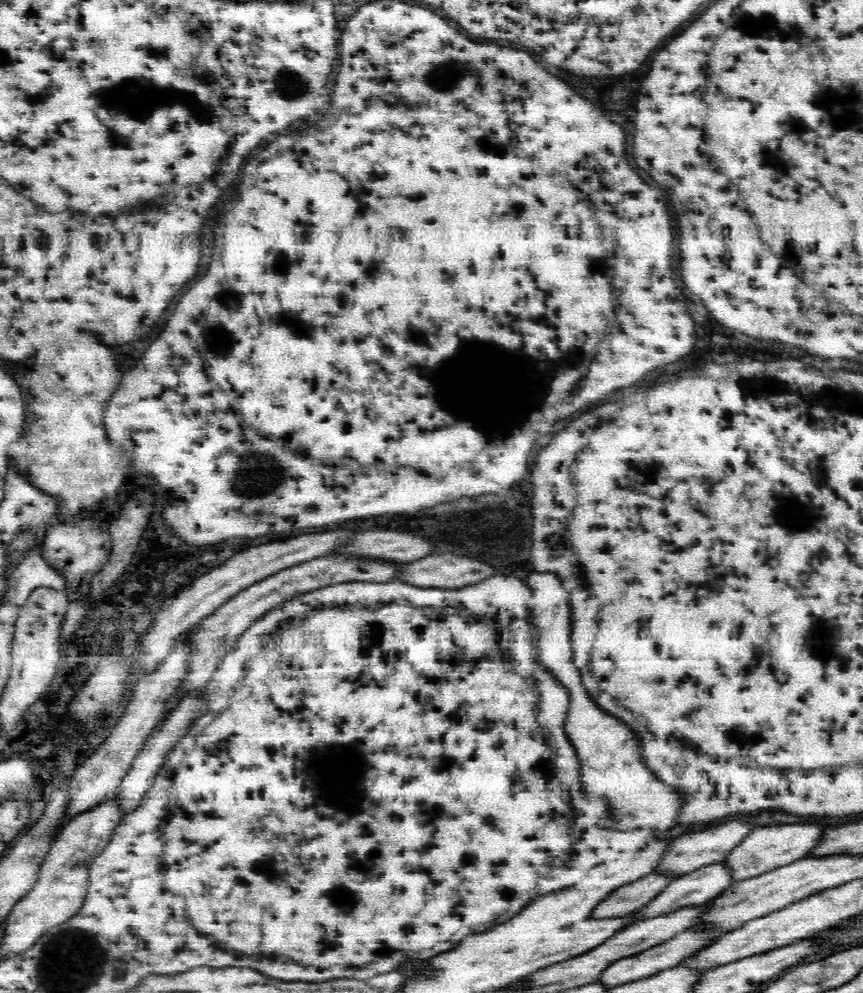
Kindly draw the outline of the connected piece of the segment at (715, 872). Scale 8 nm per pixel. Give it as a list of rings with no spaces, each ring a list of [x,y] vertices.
[[[724,862],[703,866],[693,873],[675,878],[656,898],[652,899],[652,902],[648,902],[646,906],[636,910],[634,913],[630,914],[630,916],[632,916],[633,922],[638,922],[658,916],[659,914],[683,909],[684,907],[708,903],[716,898],[716,896],[719,896],[728,886],[732,886],[734,882],[735,880],[732,879],[732,873],[730,873],[730,867],[724,864]]]

